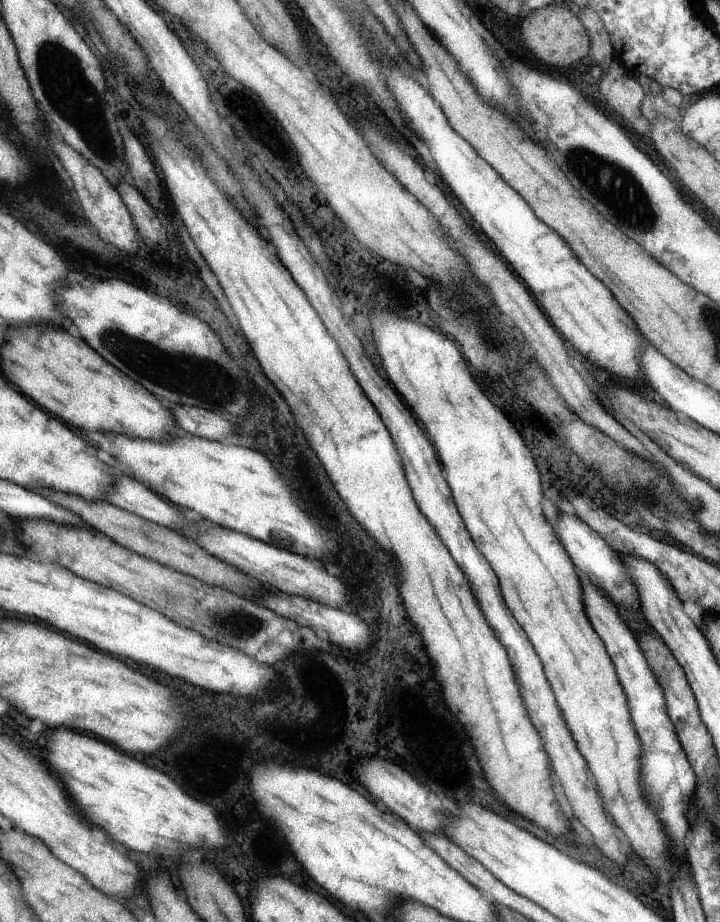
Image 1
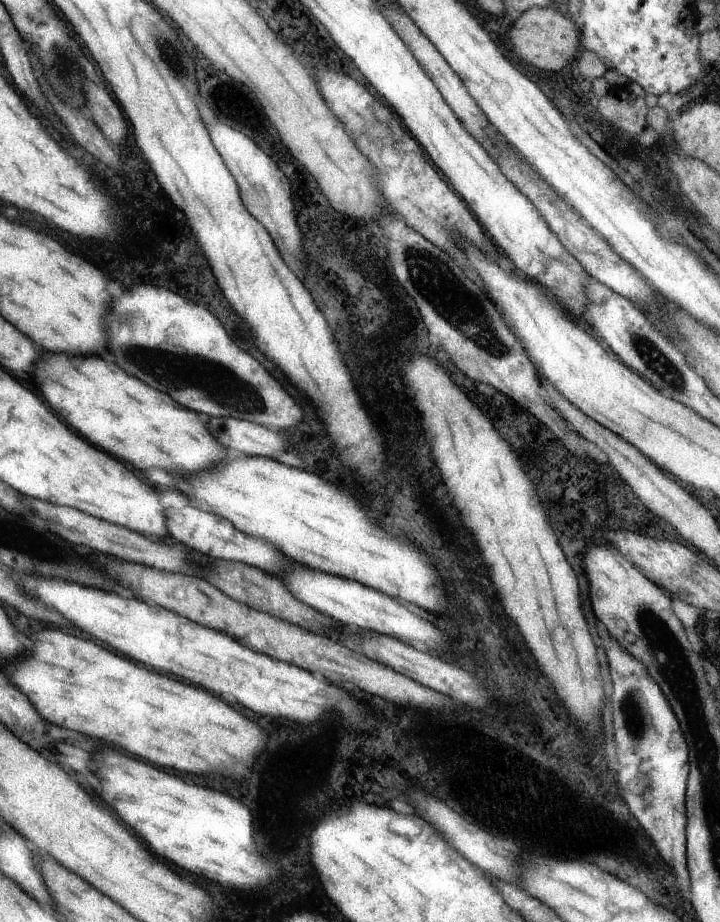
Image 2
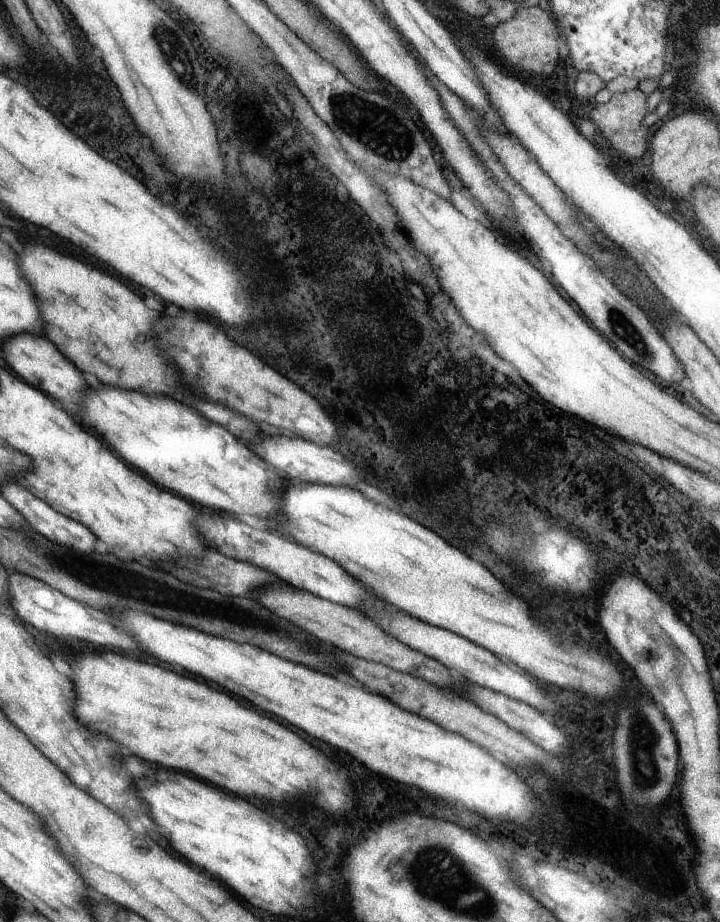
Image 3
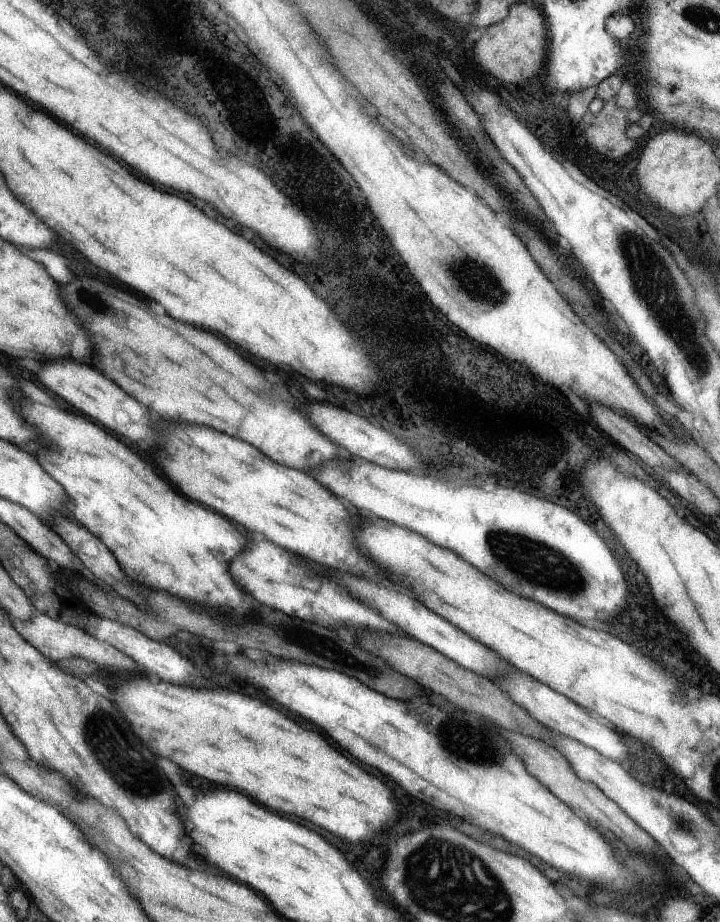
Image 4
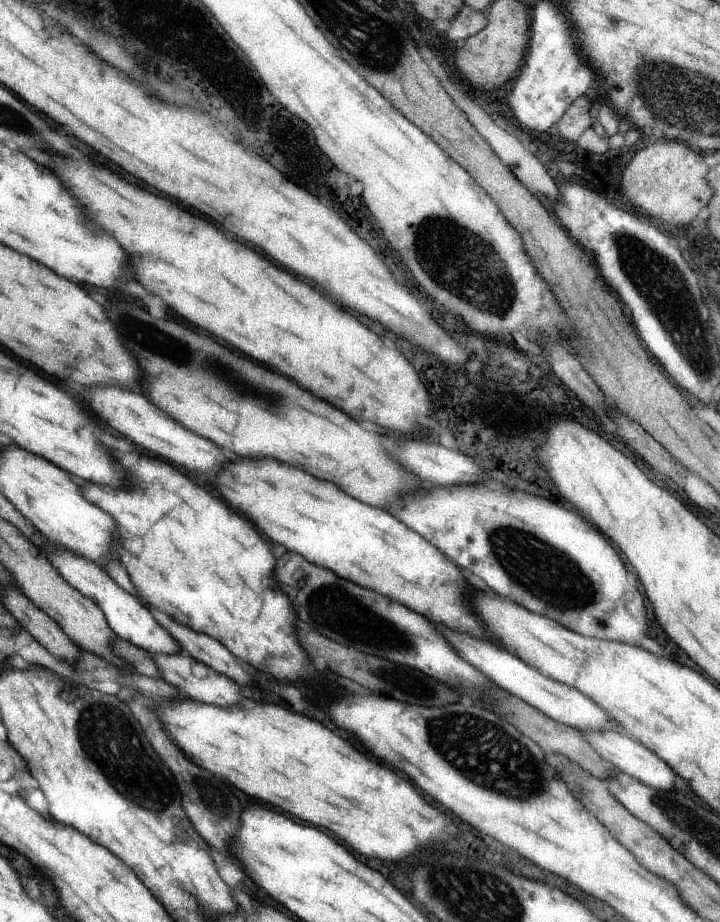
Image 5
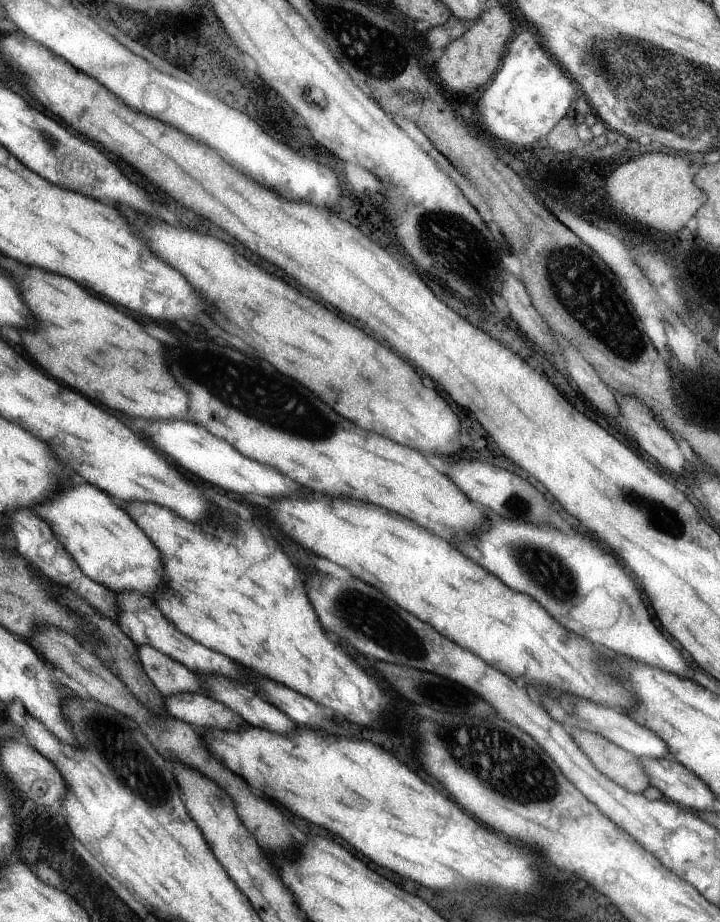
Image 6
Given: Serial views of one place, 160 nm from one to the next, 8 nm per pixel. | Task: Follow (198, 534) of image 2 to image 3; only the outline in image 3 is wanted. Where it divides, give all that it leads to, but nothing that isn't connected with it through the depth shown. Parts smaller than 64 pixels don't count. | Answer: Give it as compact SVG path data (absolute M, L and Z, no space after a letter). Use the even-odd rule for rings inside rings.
M200 514L200 534L208 538L208 546L220 554L228 554L228 558L240 558L244 562L256 562L256 566L264 566L264 570L272 570L272 574L280 574L286 584L292 584L294 588L308 590L320 598L328 598L330 602L340 602L342 606L364 606L366 602L378 602L376 596L372 596L366 588L362 588L358 582L350 580L342 568L336 562L326 560L322 554L318 556L312 550L306 550L298 546L296 542L290 542L288 538L278 536L276 532L270 532L266 528L252 528L250 524L228 520L222 516L208 516Z

